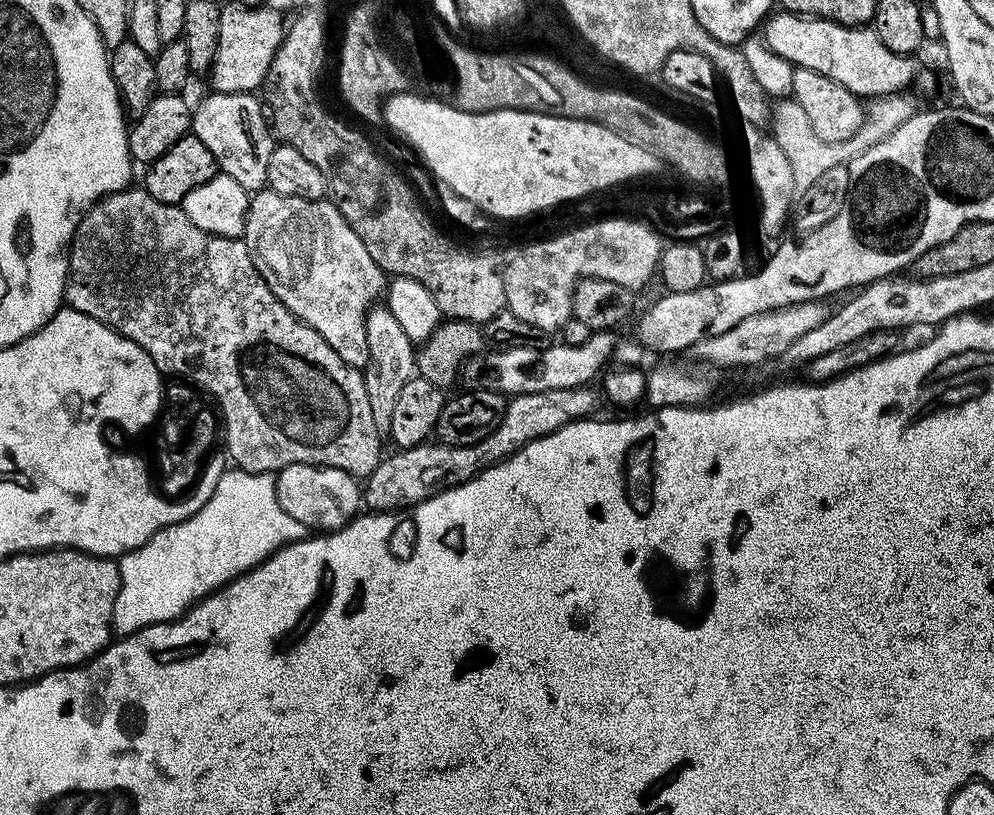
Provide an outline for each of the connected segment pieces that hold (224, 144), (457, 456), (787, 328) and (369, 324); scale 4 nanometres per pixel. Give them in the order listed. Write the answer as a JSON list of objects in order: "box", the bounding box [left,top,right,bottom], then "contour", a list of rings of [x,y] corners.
[{"box":[191,92,274,194],"contour":[[[212,92],[208,94],[200,105],[198,103],[195,105],[192,114],[191,135],[198,137],[206,145],[206,150],[210,150],[210,154],[214,154],[217,169],[223,175],[234,178],[234,182],[238,182],[238,186],[245,188],[248,193],[255,194],[267,185],[266,170],[269,167],[270,154],[274,147],[274,133],[266,119],[266,112],[261,101],[255,95],[247,92]]]},{"box":[363,386,596,512],"contour":[[[585,386],[513,396],[507,401],[501,424],[488,437],[474,442],[473,445],[452,446],[439,442],[425,442],[413,448],[393,451],[393,456],[385,455],[380,465],[363,481],[363,507],[377,512],[395,512],[429,500],[445,488],[464,484],[473,476],[485,472],[491,464],[509,460],[515,452],[521,452],[530,442],[546,434],[554,434],[574,420],[589,419],[596,408],[594,389],[595,387]]]},{"box":[694,300,830,370],"contour":[[[811,300],[789,308],[779,308],[777,312],[754,314],[750,318],[738,322],[738,326],[734,326],[734,330],[730,330],[726,334],[710,336],[708,339],[698,342],[694,349],[695,355],[700,355],[701,357],[698,357],[705,365],[715,366],[720,370],[748,368],[751,364],[762,364],[766,360],[775,361],[795,339],[802,338],[802,334],[806,334],[806,330],[814,330],[814,326],[826,322],[826,318],[830,314],[830,308],[827,308],[826,305],[824,300]]]},{"box":[364,306,417,434],"contour":[[[373,306],[369,308],[366,322],[366,346],[368,347],[368,364],[364,369],[366,395],[370,398],[370,410],[374,413],[374,426],[378,426],[381,434],[388,434],[390,417],[394,414],[394,406],[398,402],[398,393],[406,382],[417,375],[416,348],[414,341],[406,338],[406,330],[398,326],[398,318],[390,314],[387,306]]]}]

